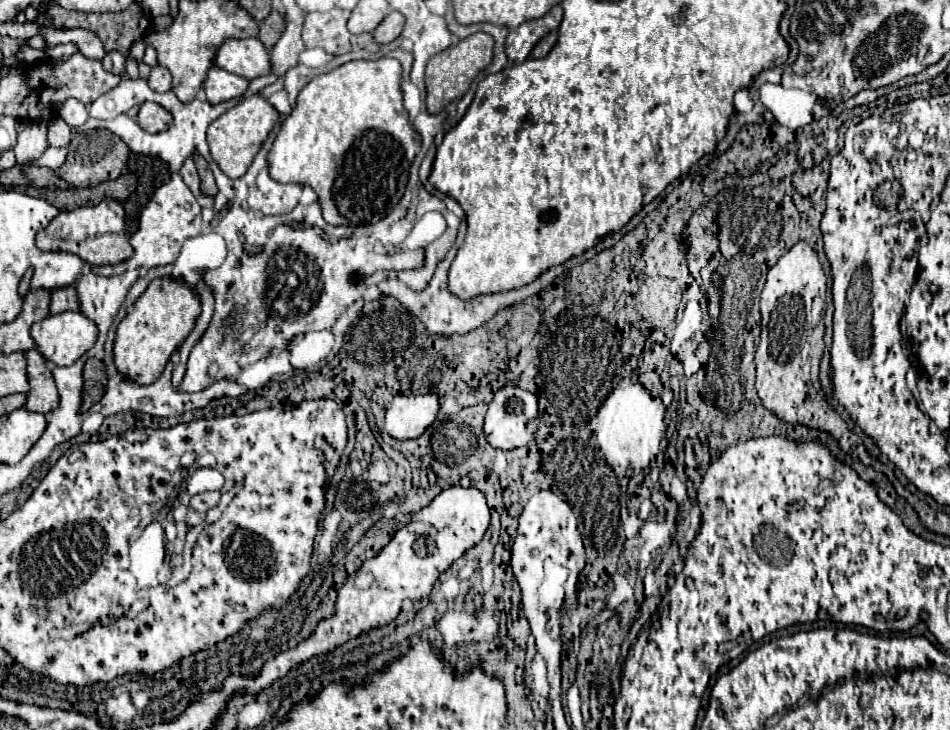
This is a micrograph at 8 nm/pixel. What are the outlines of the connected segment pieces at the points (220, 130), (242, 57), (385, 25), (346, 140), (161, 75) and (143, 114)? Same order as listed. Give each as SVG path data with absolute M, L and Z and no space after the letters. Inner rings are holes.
M261 95L243 99L241 103L237 103L229 111L225 111L219 119L215 119L207 129L207 141L209 141L211 157L215 159L219 169L231 179L241 177L247 171L249 163L253 161L255 153L261 149L263 141L267 139L269 131L277 123L277 119L279 119L279 113Z
M227 39L215 53L215 65L243 79L253 79L269 73L269 53L259 39Z
M391 11L391 13L375 27L375 31L373 31L375 43L387 45L387 43L391 43L393 39L397 39L397 37L401 35L401 31L403 31L403 23L405 23L403 15L397 13L397 11Z
M383 57L377 61L349 61L329 73L317 75L313 77L299 93L297 103L291 111L291 115L281 123L281 131L277 133L273 147L267 155L269 159L269 175L279 181L279 183L299 183L299 185L309 185L317 195L319 195L319 205L323 209L323 219L329 225L369 225L369 223L377 223L379 219L383 219L403 197L405 185L407 185L407 177L409 177L409 165L413 161L413 157L419 153L421 149L421 137L419 133L413 129L413 125L409 125L409 115L407 109L403 107L403 93L401 93L401 65L397 59L391 57Z
M157 65L151 69L151 75L149 75L149 87L153 91L159 91L159 93L165 93L165 91L171 91L171 73Z
M143 103L141 109L139 109L139 115L137 115L137 123L147 131L147 133L159 133L159 131L165 131L169 125L171 125L173 117L167 109L163 109L161 105L157 103Z

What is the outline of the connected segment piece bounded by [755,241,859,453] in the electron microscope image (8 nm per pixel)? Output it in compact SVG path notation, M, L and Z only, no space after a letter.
M799 241L793 245L767 273L767 283L761 293L761 341L755 353L755 365L757 365L757 393L763 405L773 411L777 417L789 421L789 423L803 423L807 427L817 427L829 431L841 445L845 453L851 453L853 443L859 441L859 437L851 431L851 427L845 423L845 419L833 409L833 405L825 399L819 383L819 363L823 359L823 313L825 313L825 297L827 297L827 285L825 285L825 273L821 267L821 261L813 248L805 241Z

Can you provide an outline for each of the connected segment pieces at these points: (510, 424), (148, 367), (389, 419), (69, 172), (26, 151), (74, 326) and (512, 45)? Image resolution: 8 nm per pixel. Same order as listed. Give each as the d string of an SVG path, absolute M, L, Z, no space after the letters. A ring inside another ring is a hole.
M507 385L495 393L489 405L489 411L485 415L485 437L491 447L503 449L503 451L523 447L535 435L535 429L537 429L535 419L537 419L537 397L515 385Z
M171 277L151 281L147 291L137 299L133 309L125 315L115 331L113 363L117 371L121 371L121 375L125 375L127 379L133 379L133 383L137 385L153 383L163 373L171 353L193 329L195 317L199 313L199 299L181 281L175 281Z
M435 393L397 395L387 407L385 431L399 441L417 439L435 423L437 411L439 398Z
M107 129L85 131L85 133L77 133L71 139L67 161L55 173L73 187L93 187L99 185L101 181L117 179L127 163L127 157L129 157L129 147L111 131Z
M47 121L45 123L31 123L27 125L19 137L17 137L17 145L15 145L15 155L17 155L17 163L25 163L25 161L35 161L45 149L47 149Z
M65 311L65 313L49 315L43 321L33 323L31 337L33 337L39 353L49 363L63 367L63 365L73 365L87 349L93 347L93 343L97 339L97 325L93 321L89 321L85 315L77 313L77 311Z
M553 5L543 17L521 23L517 29L509 31L509 35L507 35L507 41L505 41L507 57L511 61L523 63L529 57L535 43L541 37L545 37L547 33L559 29L561 21L563 21L563 9L561 9L561 5Z

